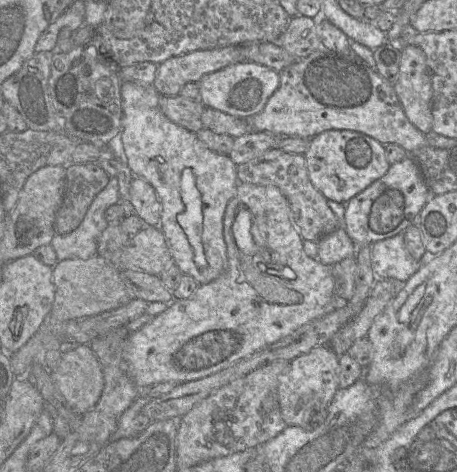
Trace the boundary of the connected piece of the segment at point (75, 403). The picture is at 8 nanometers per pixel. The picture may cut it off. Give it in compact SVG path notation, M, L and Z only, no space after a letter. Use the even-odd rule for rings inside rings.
M78 344L62 353L57 365L49 370L59 393L69 408L82 415L99 401L104 377L101 365L87 344Z

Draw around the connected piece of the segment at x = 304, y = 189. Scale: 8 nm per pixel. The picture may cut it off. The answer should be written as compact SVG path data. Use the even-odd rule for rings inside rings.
M274 147L262 155L237 165L239 183L273 185L287 198L292 221L302 239L318 242L339 227L338 220L327 204L327 199L313 186L309 179L303 154L293 154Z

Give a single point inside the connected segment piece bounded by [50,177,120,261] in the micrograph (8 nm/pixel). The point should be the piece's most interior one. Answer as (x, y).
(82, 243)

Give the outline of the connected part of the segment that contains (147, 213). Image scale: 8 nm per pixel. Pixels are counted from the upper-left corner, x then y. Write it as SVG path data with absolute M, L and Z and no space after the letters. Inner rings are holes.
M134 176L130 187L131 210L147 226L158 227L161 217L161 203L153 186L141 177Z

